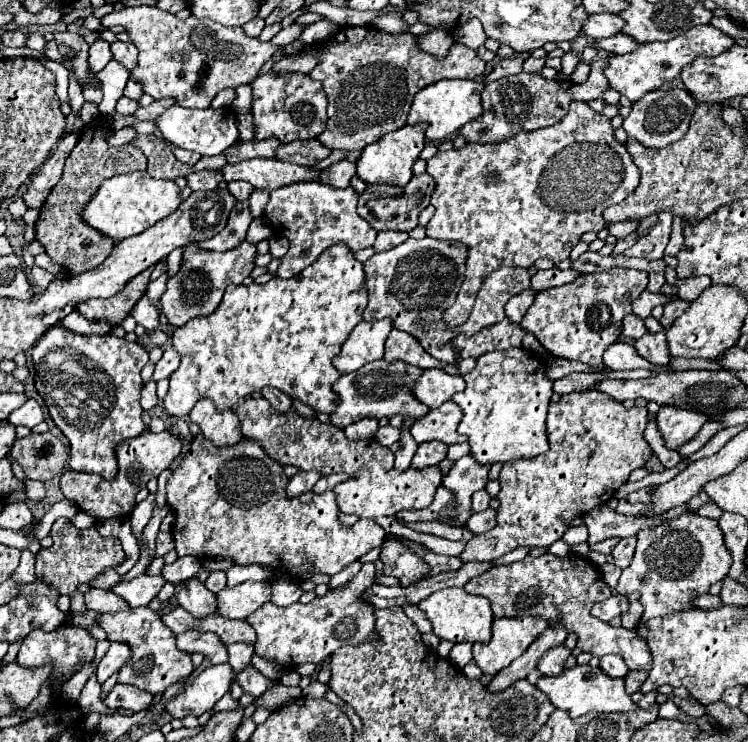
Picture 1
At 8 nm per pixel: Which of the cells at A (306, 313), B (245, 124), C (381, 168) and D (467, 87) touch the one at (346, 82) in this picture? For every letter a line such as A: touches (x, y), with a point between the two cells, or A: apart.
A: apart
B: apart
C: touches (381, 137)
D: touches (432, 83)

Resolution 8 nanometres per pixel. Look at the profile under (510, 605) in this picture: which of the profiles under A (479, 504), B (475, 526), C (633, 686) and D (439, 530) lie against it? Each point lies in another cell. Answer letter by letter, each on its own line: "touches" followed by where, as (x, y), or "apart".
A: apart
B: apart
C: touches (638, 670)
D: apart

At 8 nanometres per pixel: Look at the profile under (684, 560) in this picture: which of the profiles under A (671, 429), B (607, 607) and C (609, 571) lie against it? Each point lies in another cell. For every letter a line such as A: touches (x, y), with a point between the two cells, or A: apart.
A: apart
B: touches (621, 593)
C: touches (618, 579)

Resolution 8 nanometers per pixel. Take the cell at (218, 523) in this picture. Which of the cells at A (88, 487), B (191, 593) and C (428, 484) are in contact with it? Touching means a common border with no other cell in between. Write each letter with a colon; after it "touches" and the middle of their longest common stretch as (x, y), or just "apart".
A: touches (177, 460)
B: apart
C: touches (335, 500)

